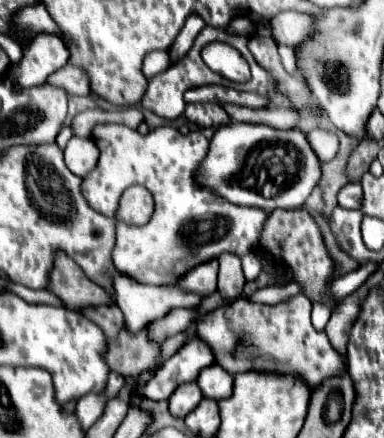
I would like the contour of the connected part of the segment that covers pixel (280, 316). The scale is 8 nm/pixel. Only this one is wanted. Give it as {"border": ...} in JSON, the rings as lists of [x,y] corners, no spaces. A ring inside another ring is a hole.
{"border":[[[302,294],[274,306],[253,303],[244,298],[244,302],[236,300],[206,314],[204,320],[198,324],[196,332],[198,338],[202,338],[212,348],[216,362],[230,374],[249,370],[295,373],[302,376],[310,384],[310,388],[316,388],[328,376],[344,372],[344,362],[342,356],[338,356],[338,352],[326,340],[326,334],[314,330],[310,322],[310,310],[312,304]],[[250,314],[254,316],[250,318]]]}

